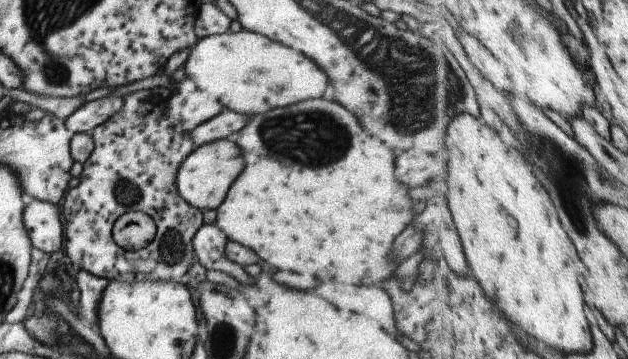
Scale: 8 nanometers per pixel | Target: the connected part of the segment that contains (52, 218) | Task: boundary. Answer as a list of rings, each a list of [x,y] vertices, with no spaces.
[[[39,199],[29,200],[23,212],[23,224],[35,248],[47,255],[63,248],[64,226],[57,204]]]

